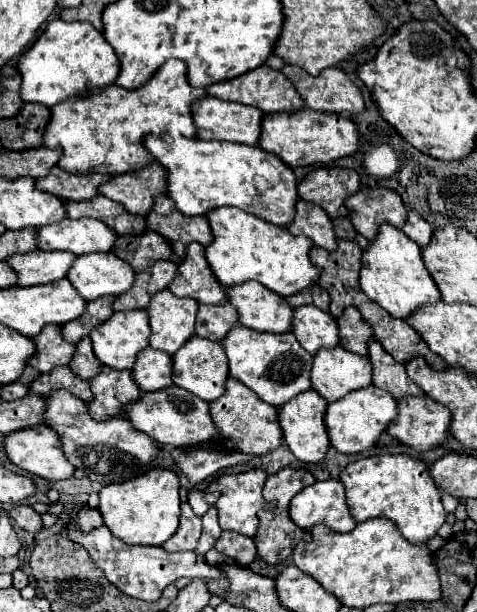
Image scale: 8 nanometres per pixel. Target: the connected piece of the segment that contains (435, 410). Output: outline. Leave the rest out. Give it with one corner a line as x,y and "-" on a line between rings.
407,395
401,401
397,401
397,417
387,425
387,433
417,451
427,451
433,447
441,447
447,441
449,423
451,411
445,405
433,401
427,395

